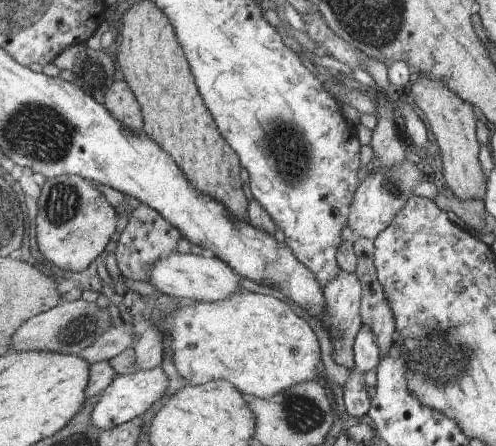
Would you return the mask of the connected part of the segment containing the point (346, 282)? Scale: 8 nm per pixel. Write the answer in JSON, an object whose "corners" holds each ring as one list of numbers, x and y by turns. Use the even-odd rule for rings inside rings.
{"corners":[[341,270,336,280,330,282,325,288,325,306,324,322,330,326,330,340,333,345,332,359,339,366,344,366,350,371,356,366,355,364,355,342,364,325,364,318,361,310,362,299,364,298,364,288,362,282,354,272]]}

